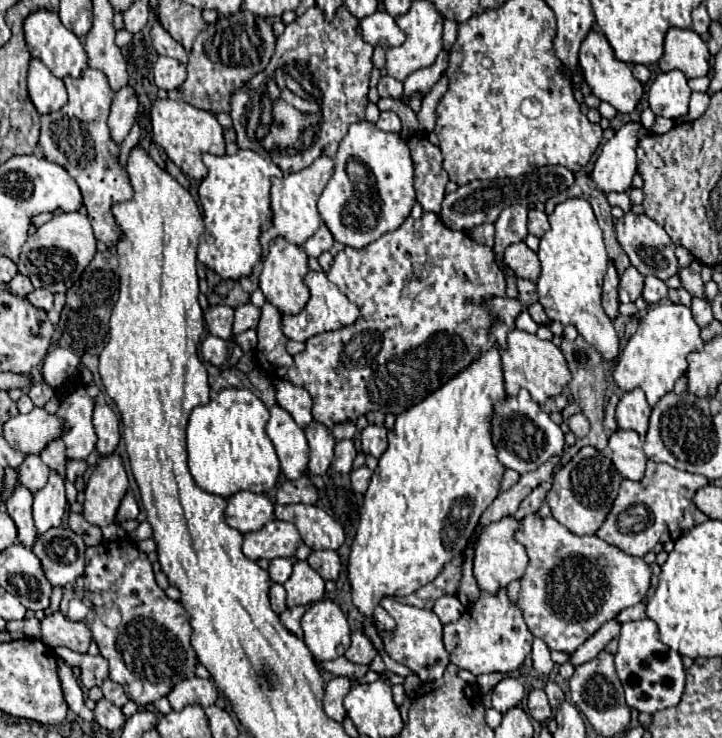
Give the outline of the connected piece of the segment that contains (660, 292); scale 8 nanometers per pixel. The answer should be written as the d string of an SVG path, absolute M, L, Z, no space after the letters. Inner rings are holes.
M646 276L646 282L644 282L644 300L648 304L658 304L660 300L664 300L668 294L668 286L658 280L656 276Z

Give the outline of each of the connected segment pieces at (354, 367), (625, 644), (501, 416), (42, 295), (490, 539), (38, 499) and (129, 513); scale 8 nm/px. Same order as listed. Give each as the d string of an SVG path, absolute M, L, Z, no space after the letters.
M424 212L418 220L406 218L398 230L382 234L362 250L344 248L334 258L328 280L360 308L360 318L352 326L306 340L306 350L294 356L294 364L286 374L288 382L310 392L312 416L328 428L370 410L398 416L466 370L482 352L494 346L490 330L496 316L488 302L496 296L506 296L506 280L494 262L492 248L474 242L464 232L446 228L434 212Z
M650 618L622 624L618 634L616 672L624 686L626 704L638 712L648 712L648 714L676 706L678 700L682 698L686 684L686 672L680 654L660 642L658 626Z
M520 390L516 398L508 396L506 400L494 404L494 414L492 414L492 444L496 446L498 462L504 468L516 470L518 474L526 474L526 472L536 470L540 464L544 464L554 454L560 454L564 450L564 432L530 398L530 392Z
M40 288L40 290L30 292L28 300L30 300L30 304L34 304L36 308L42 308L46 312L52 308L52 294L46 288Z
M504 516L502 520L488 524L476 544L476 556L474 556L474 576L478 580L478 586L490 594L494 594L498 588L508 586L512 580L522 578L526 564L528 564L528 552L526 548L516 542L514 534L520 528L520 520L514 516Z
M50 472L48 484L34 494L34 524L38 536L54 526L60 526L66 506L64 480L56 472Z
M128 492L128 494L124 496L120 508L118 508L116 520L120 520L120 522L122 522L122 520L136 520L136 516L138 516L138 504L136 504L134 494Z

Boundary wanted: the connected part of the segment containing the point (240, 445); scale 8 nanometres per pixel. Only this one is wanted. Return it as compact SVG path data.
M224 388L208 404L194 408L188 422L188 466L196 484L222 498L240 490L268 492L280 474L278 456L266 436L268 418L266 406L246 388Z

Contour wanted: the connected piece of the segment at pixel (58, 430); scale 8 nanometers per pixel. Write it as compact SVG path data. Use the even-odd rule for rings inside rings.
M34 408L30 414L18 414L4 424L2 436L6 442L24 452L40 454L48 442L62 434L64 426L58 416L46 414L42 408Z

